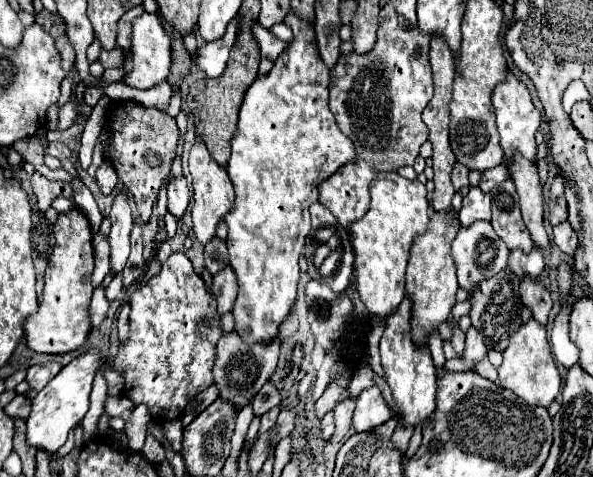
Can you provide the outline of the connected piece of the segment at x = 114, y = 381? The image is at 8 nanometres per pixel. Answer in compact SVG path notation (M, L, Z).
M107 369L103 377L107 381L109 395L121 395L121 391L123 391L123 377L121 377L121 373L115 371L115 369Z

